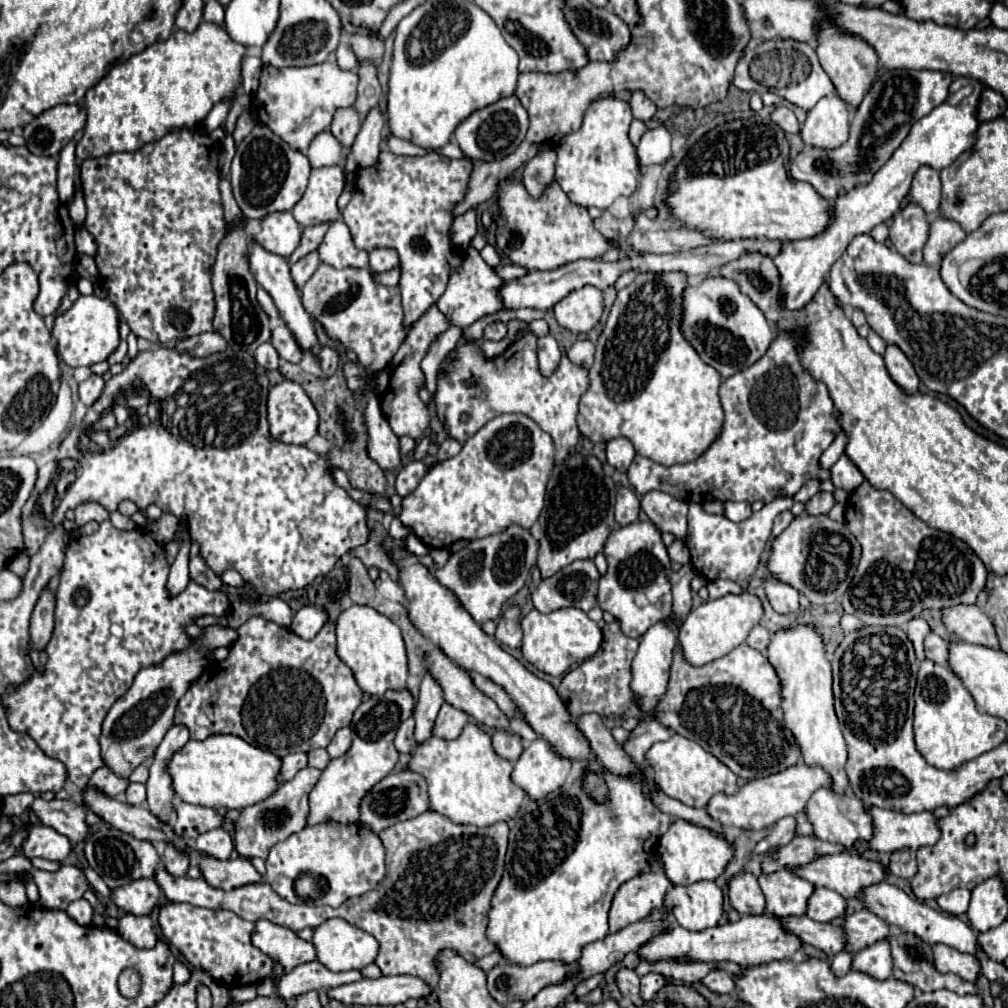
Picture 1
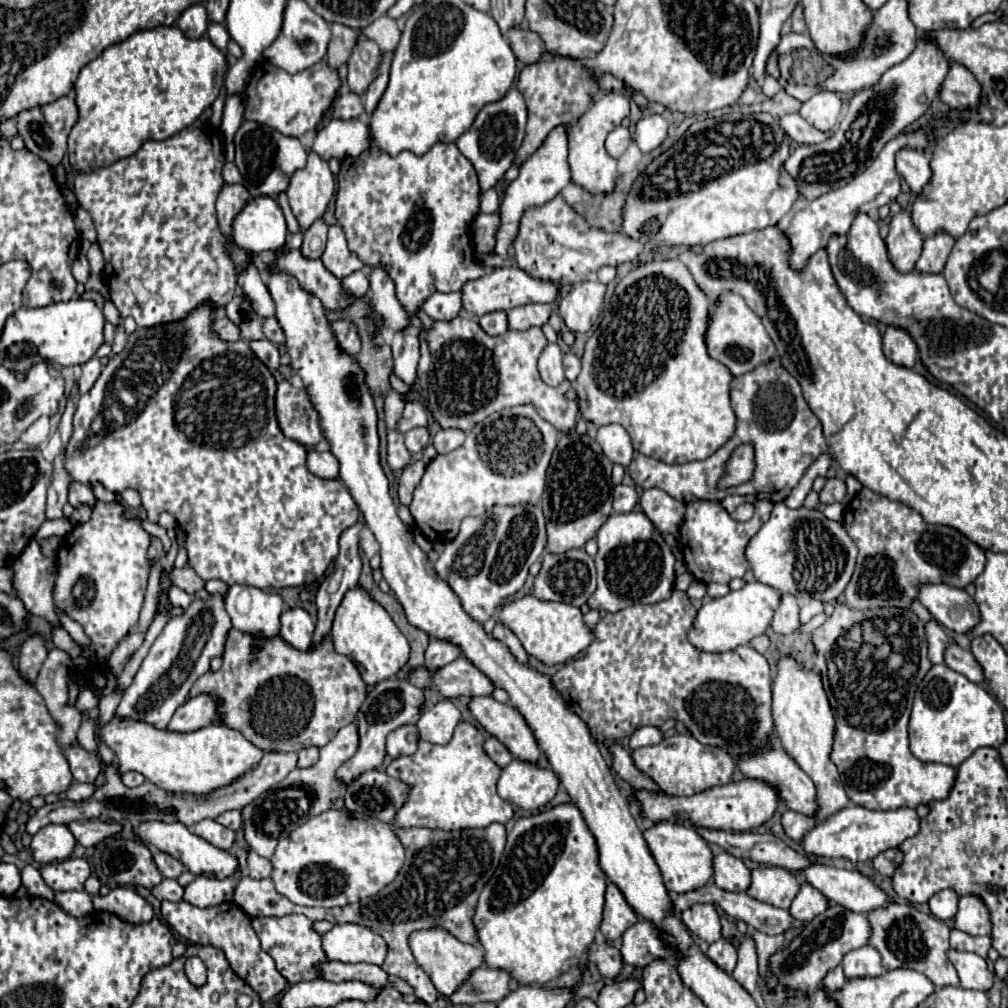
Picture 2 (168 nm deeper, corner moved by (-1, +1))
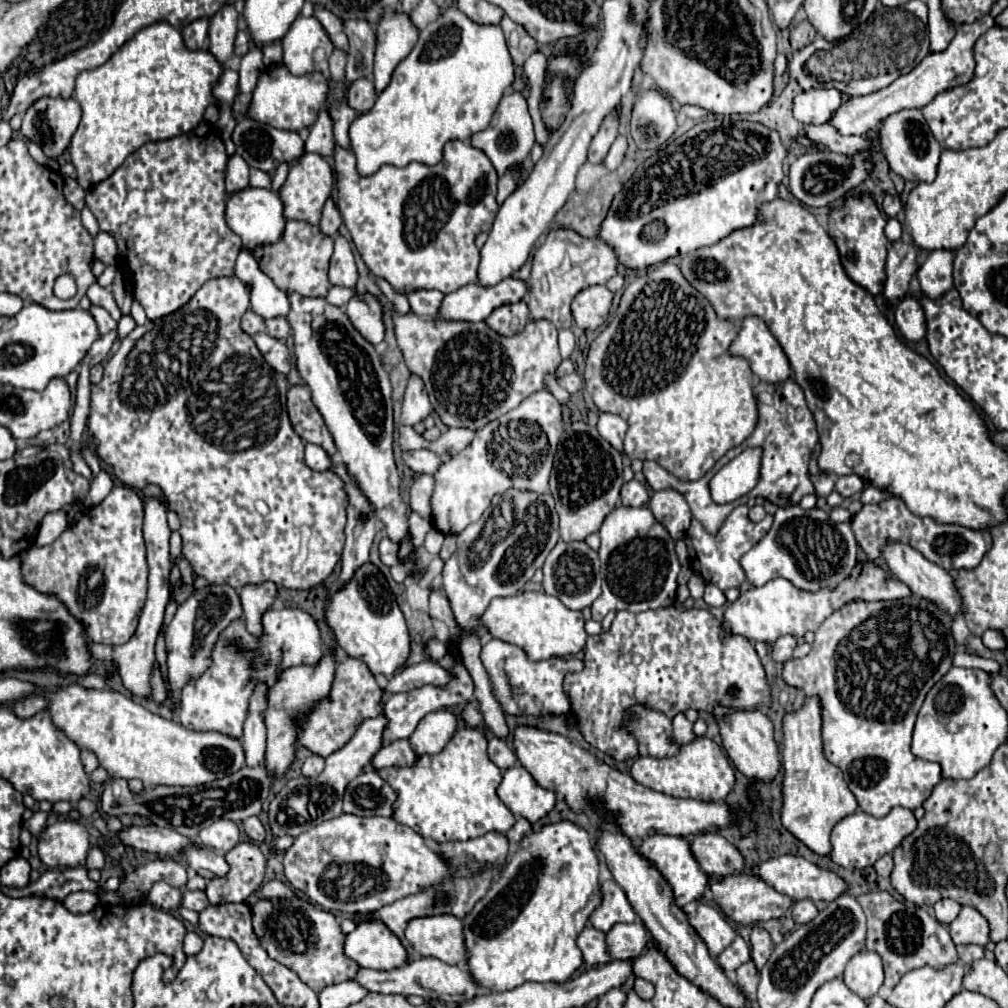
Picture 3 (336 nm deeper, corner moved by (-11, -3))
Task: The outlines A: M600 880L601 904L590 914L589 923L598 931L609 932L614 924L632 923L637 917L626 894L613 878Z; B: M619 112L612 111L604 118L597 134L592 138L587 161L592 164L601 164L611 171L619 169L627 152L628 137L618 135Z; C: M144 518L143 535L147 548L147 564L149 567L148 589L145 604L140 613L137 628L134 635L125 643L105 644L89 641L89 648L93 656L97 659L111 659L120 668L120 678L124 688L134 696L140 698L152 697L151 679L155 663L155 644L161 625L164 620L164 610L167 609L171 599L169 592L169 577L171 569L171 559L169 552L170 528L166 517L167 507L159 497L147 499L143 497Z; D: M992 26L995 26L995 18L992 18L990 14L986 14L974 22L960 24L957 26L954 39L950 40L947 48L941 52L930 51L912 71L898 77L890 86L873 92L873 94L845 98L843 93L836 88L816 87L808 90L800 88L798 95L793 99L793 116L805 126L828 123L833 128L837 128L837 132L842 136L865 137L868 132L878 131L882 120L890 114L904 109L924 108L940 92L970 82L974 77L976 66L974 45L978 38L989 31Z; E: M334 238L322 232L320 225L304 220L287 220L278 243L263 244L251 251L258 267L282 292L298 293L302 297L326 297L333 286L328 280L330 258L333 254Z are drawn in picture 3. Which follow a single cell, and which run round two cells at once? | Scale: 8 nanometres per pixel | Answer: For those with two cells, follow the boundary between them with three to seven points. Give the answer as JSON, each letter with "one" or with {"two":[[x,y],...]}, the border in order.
{"A":"one","B":{"two":[[619,135],[611,143],[601,163]]},"C":"one","D":{"two":[[845,98],[835,110],[827,122]]},"E":"one"}

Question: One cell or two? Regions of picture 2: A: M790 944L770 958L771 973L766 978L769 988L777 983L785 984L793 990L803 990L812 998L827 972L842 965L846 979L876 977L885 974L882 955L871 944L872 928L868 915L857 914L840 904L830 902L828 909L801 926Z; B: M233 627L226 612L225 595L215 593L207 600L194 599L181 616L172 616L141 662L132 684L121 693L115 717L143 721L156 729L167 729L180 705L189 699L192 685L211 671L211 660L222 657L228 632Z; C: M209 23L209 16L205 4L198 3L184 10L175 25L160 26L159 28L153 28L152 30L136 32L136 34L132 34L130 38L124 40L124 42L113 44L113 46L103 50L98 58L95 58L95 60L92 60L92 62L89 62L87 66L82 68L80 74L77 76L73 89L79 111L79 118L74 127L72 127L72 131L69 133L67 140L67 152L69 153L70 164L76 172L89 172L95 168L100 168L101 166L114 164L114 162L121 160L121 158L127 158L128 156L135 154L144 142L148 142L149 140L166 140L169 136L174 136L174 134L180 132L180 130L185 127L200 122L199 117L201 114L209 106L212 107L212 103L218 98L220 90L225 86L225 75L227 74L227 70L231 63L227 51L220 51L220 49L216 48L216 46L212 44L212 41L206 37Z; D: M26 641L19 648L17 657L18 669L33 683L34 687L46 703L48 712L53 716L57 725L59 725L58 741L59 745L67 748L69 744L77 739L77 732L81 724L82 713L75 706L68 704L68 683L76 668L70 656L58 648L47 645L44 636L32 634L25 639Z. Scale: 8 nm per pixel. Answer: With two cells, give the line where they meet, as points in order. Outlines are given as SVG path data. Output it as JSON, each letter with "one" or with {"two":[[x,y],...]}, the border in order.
{"A":{"two":[[868,943],[852,949],[841,960],[841,964]]},"B":"one","C":{"two":[[176,24],[187,37],[197,38],[205,36]]},"D":{"two":[[49,650],[40,666],[33,682]]}}

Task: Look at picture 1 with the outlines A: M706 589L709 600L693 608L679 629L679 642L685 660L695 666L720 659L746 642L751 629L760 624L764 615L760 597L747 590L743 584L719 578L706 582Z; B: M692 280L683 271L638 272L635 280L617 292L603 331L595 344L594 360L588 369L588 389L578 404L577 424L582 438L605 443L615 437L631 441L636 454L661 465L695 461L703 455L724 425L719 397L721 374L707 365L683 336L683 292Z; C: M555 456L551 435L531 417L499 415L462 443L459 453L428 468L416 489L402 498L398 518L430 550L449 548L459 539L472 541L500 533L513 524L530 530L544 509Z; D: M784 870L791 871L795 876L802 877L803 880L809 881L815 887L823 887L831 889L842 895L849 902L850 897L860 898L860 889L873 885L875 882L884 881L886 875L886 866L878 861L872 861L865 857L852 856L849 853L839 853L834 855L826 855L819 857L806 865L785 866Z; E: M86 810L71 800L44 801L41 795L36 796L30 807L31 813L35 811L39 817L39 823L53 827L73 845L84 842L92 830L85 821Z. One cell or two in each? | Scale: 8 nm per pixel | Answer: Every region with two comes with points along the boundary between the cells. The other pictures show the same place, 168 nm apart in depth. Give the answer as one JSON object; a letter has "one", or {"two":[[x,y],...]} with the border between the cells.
{"A":{"two":[[745,588],[740,593],[729,593],[709,600]]},"B":"one","C":"one","D":"one","E":"one"}

